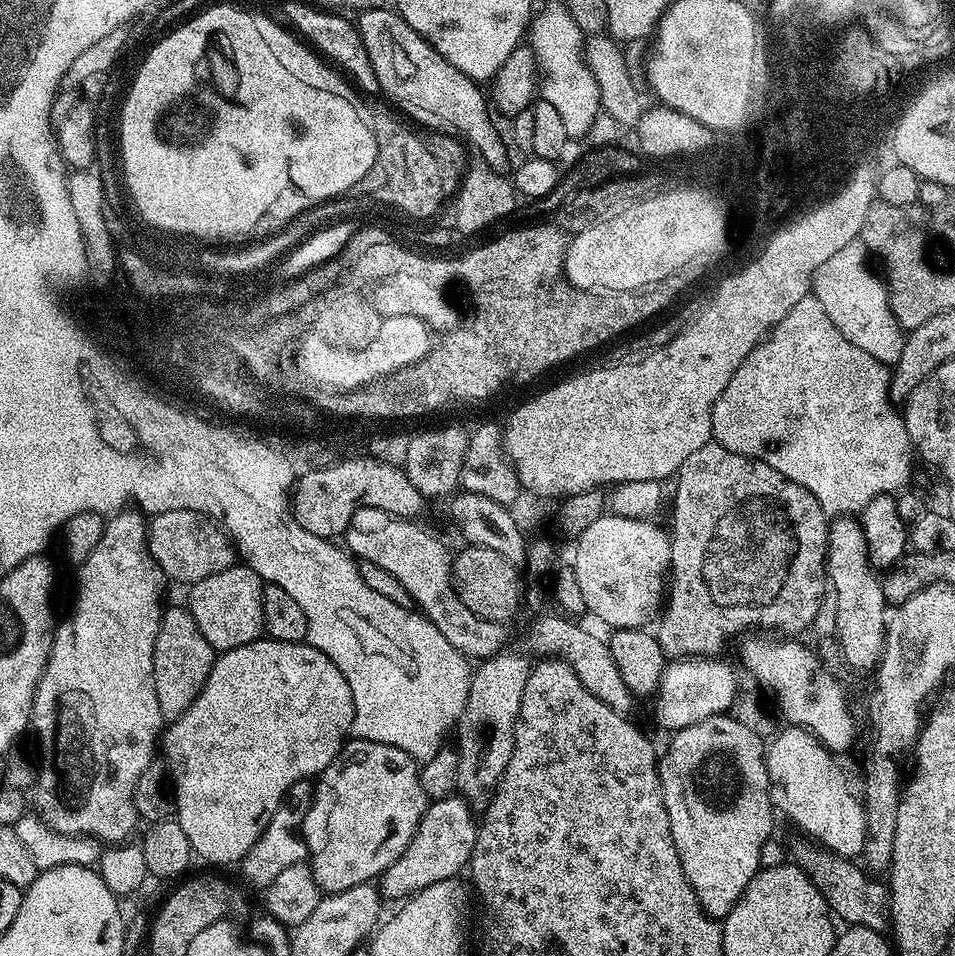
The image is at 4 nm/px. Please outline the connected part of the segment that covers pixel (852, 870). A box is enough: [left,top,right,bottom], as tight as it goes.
[791,838,889,933]

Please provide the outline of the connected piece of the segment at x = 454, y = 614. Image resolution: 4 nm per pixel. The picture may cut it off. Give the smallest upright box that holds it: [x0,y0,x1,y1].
[342,507,508,661]

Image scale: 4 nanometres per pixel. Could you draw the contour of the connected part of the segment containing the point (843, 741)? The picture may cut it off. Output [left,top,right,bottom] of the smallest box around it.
[740,634,856,753]

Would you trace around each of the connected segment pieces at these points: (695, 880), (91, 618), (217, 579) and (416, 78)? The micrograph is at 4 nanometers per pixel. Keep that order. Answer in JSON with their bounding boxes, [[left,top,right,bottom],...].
[[658,714,774,918],[30,510,166,846],[186,562,264,653],[358,7,512,174]]

